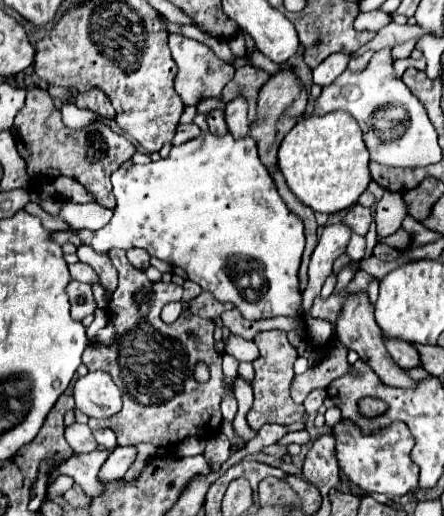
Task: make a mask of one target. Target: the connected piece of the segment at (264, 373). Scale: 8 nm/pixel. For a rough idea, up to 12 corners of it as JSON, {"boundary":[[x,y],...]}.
{"boundary":[[283,331],[253,339],[251,429],[289,425],[305,415],[289,385],[297,349]]}

